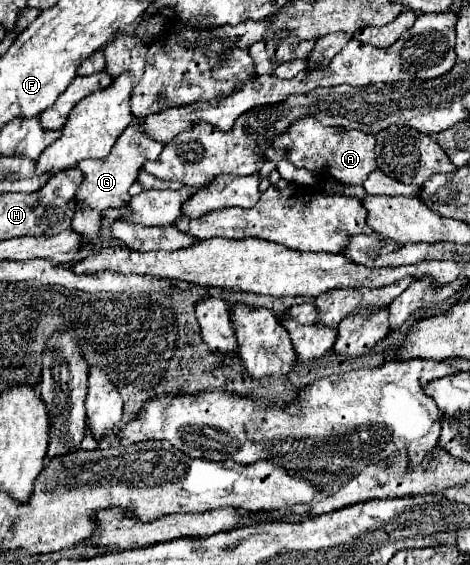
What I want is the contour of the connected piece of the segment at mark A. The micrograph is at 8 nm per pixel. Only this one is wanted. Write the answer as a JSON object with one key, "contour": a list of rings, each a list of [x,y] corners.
{"contour":[[[299,118],[273,140],[273,146],[287,148],[287,160],[291,160],[297,168],[307,168],[315,174],[333,176],[345,184],[363,184],[365,178],[377,168],[375,162],[375,136],[359,130],[337,130],[327,128],[317,122],[317,118]]]}

